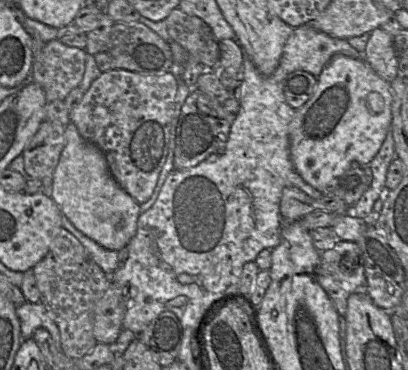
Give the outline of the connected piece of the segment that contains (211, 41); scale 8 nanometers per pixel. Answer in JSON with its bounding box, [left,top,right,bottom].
[165,8,219,70]

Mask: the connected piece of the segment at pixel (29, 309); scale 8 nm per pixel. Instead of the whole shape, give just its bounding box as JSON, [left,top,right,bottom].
[16,301,61,348]

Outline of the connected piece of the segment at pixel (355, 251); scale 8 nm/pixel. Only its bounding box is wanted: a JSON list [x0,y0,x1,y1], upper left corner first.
[315,241,368,317]

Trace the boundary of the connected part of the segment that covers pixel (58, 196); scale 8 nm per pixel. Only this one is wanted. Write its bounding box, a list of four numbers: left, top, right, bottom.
[50,122,140,251]

